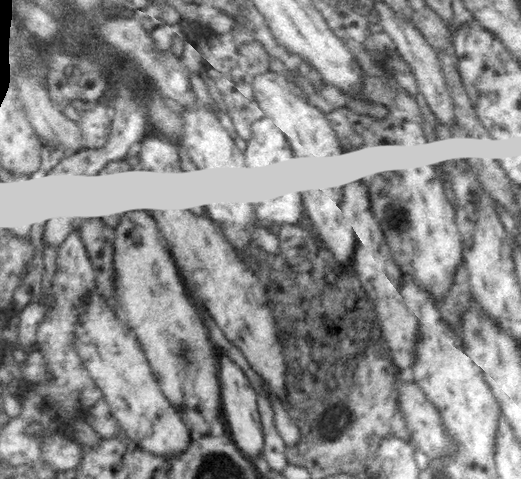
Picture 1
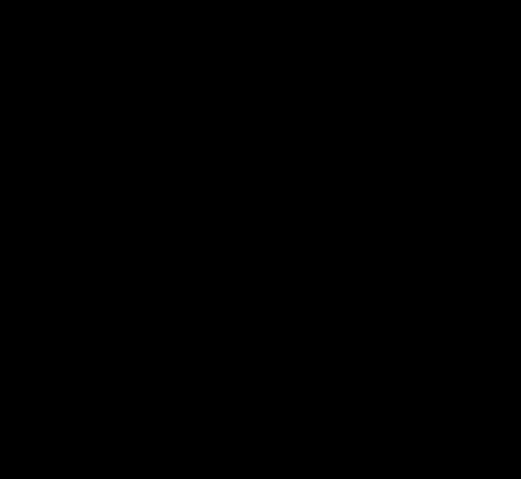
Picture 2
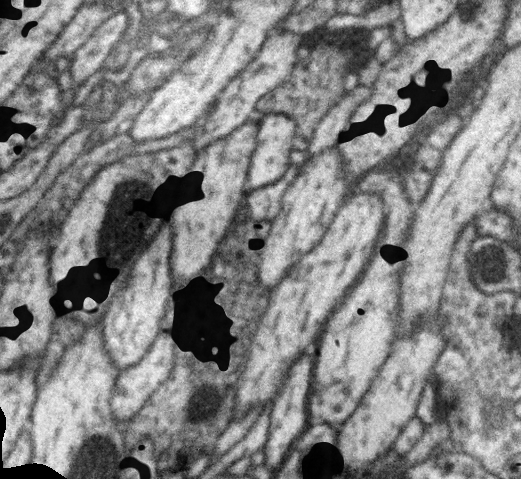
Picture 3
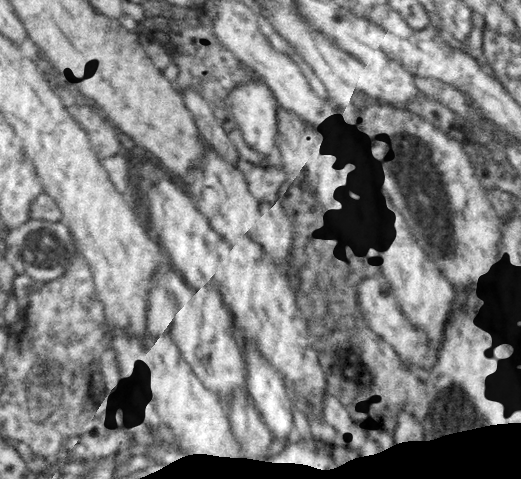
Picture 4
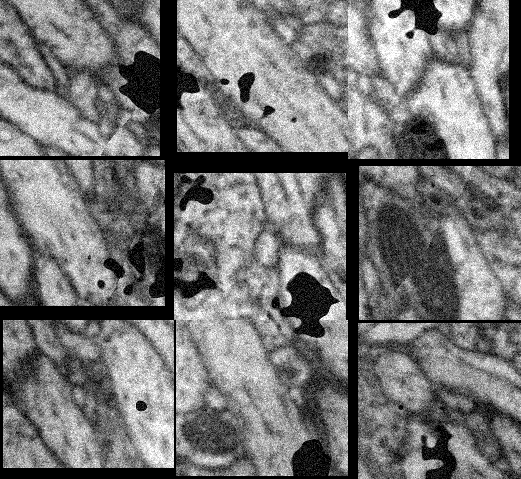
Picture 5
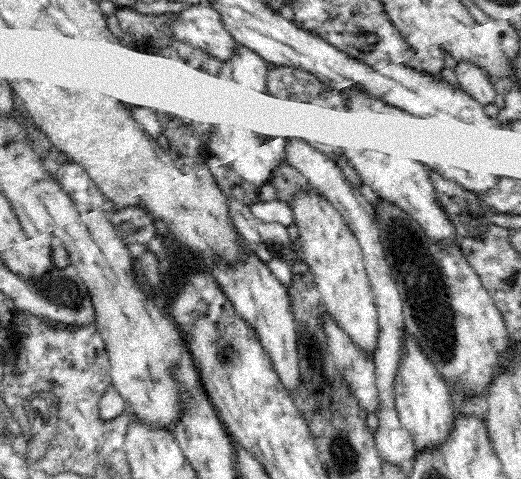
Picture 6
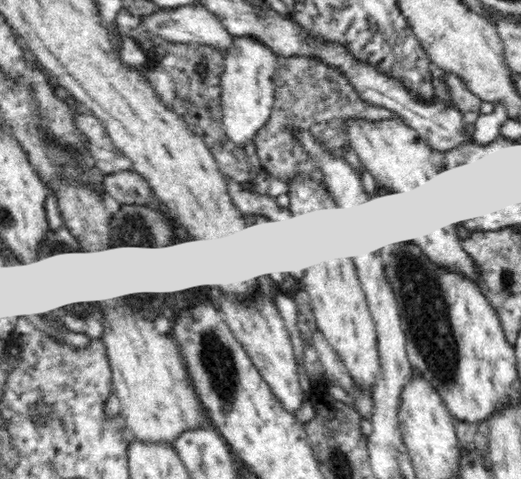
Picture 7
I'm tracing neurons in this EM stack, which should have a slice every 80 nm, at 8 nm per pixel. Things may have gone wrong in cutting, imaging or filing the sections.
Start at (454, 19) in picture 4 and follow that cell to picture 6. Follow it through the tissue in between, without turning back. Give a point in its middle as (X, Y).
(473, 80)

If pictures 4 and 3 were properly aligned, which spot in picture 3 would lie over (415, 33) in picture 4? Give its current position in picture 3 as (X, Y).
(120, 84)

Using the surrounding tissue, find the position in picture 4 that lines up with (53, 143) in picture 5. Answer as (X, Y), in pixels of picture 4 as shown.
(437, 86)

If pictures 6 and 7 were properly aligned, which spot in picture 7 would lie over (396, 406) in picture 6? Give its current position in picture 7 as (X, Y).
(393, 415)

